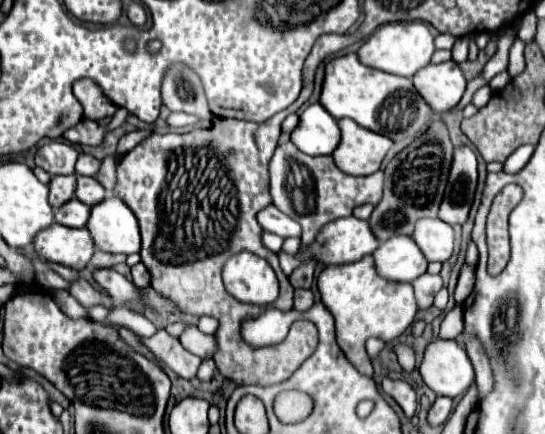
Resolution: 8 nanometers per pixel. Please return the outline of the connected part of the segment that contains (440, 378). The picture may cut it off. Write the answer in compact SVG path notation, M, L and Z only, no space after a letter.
M435 338L425 350L419 372L423 382L437 396L463 396L475 382L473 364L465 348L455 340Z

